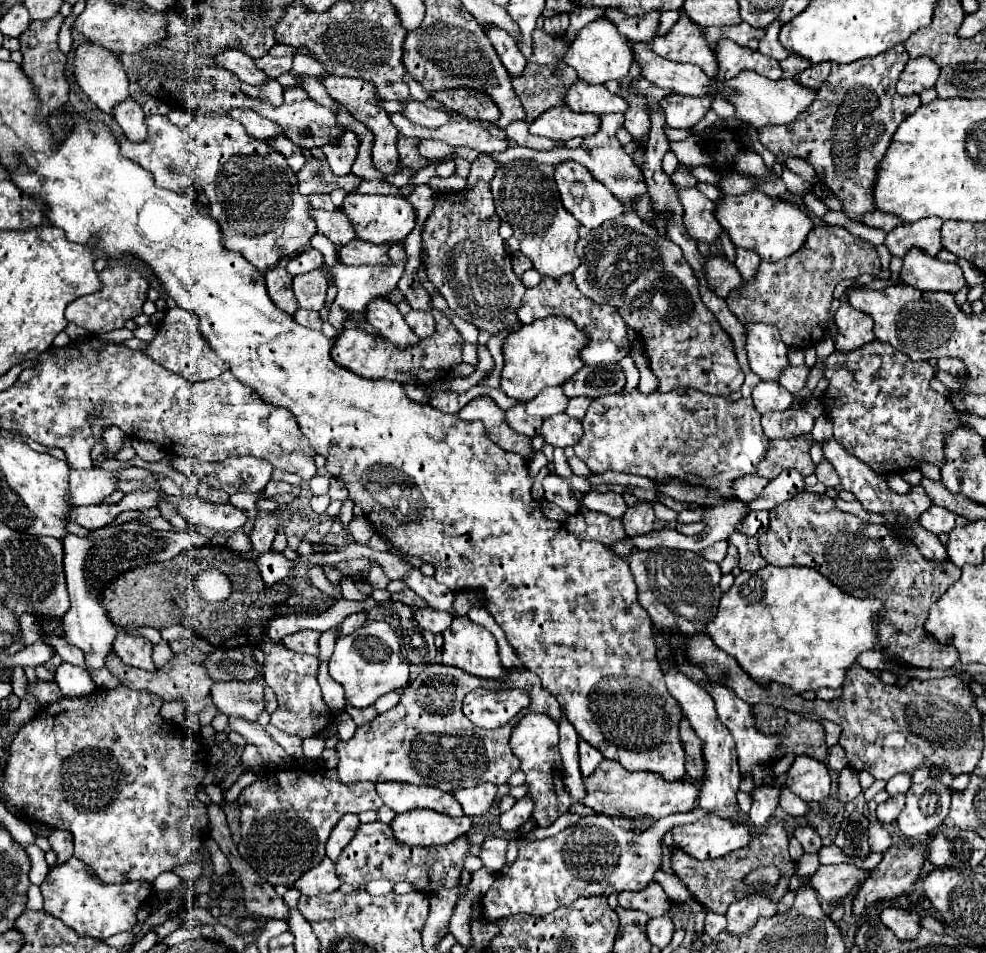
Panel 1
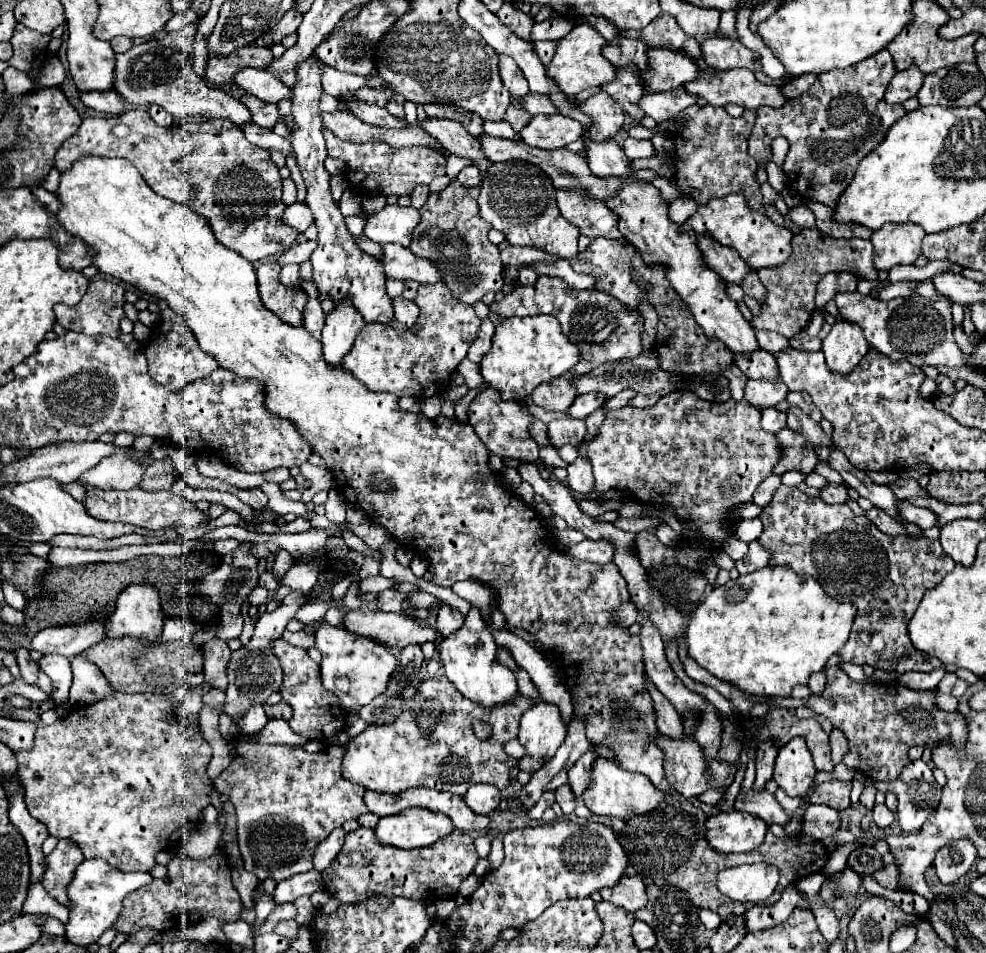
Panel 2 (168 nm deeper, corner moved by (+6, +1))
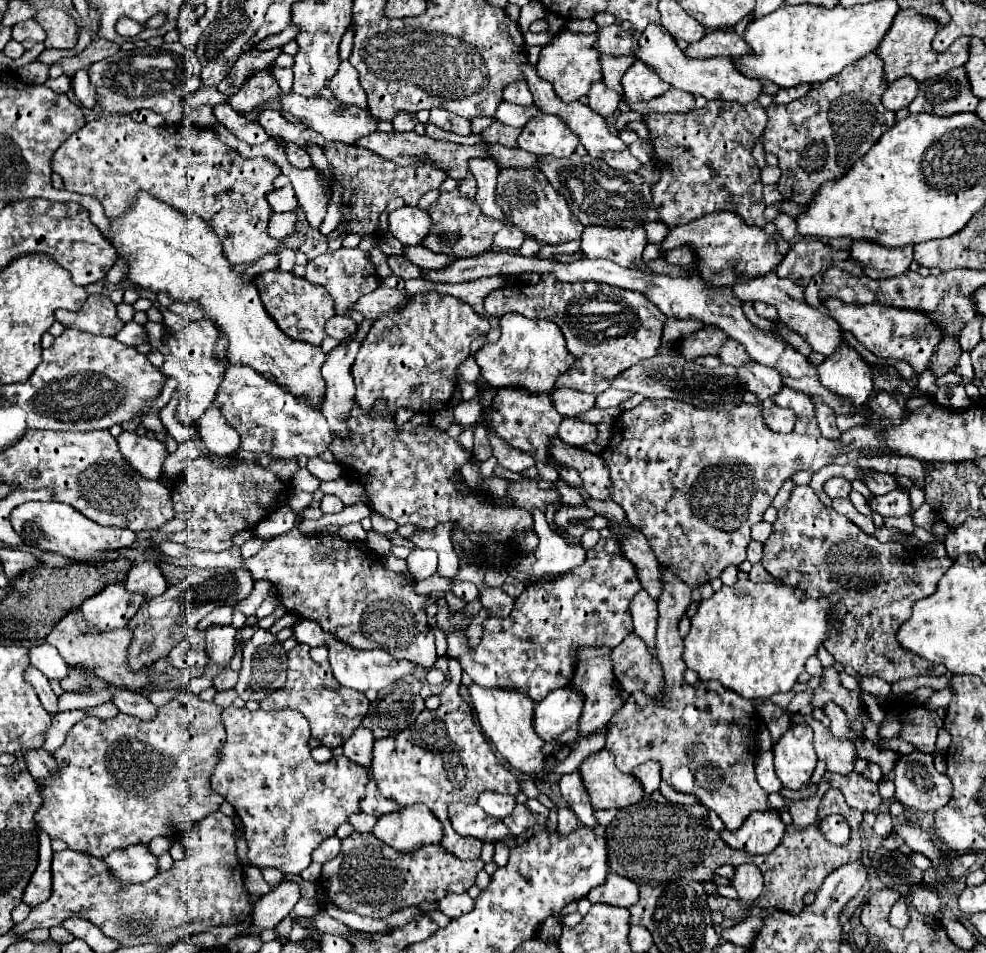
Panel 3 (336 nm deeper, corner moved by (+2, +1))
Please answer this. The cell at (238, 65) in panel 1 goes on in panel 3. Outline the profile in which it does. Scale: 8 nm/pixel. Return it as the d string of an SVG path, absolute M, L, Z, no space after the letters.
M287 92L287 94L279 94L277 96L277 104L283 112L291 112L295 118L299 118L305 126L313 128L315 132L323 134L327 140L341 140L345 144L355 144L355 140L359 136L371 134L377 130L375 120L371 118L369 112L357 108L357 106L345 106L337 100L325 100L325 98L305 98L299 96L295 92Z

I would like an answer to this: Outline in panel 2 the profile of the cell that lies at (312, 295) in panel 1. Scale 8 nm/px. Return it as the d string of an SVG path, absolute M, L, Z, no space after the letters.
M283 266L281 282L287 286L299 286L299 266Z

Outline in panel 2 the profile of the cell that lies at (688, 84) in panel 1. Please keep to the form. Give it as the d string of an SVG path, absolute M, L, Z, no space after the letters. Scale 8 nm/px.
M615 38L603 46L603 56L613 64L613 66L625 66L625 64L635 64L637 68L643 68L647 62L647 44L641 40L631 40L631 38Z

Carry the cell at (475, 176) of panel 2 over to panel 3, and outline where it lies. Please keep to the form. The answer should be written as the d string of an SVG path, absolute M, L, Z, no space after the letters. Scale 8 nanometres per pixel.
M467 174L461 182L459 182L459 192L463 194L463 196L467 196L467 198L475 198L475 178L473 178L473 174Z

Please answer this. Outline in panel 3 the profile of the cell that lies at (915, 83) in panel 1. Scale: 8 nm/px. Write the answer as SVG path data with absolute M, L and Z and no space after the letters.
M903 76L889 84L887 92L883 94L883 106L893 112L897 112L899 108L907 108L917 96L917 90L919 90L919 82L911 76Z

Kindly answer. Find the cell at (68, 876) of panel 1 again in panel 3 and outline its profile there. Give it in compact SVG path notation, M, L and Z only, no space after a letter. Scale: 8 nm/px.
M131 846L127 850L113 850L103 858L109 874L121 884L143 884L157 874L157 858L143 846Z

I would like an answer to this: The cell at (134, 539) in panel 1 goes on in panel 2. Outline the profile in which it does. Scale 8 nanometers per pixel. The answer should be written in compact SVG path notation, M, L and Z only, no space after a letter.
M71 658L71 670L73 684L69 690L69 702L73 706L87 706L89 702L99 702L101 698L107 698L115 692L115 688L109 686L103 672L85 658Z

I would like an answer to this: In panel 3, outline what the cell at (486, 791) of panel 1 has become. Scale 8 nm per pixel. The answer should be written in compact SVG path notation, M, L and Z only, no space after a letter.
M485 790L485 792L479 794L477 804L479 804L487 814L491 814L491 816L503 820L505 816L511 814L511 810L513 810L513 806L515 806L515 796Z

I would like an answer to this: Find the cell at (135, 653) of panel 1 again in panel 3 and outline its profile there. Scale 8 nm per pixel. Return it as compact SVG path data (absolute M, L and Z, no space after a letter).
M153 544L149 550L145 548L127 548L123 550L123 556L133 562L133 568L129 570L129 576L125 580L125 588L129 592L141 594L145 600L161 596L167 590L167 582L157 568L157 556L159 550Z

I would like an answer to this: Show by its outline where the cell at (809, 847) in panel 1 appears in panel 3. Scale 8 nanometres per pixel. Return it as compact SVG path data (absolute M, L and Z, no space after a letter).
M659 566L659 570L661 596L657 598L657 658L663 666L665 694L661 700L645 694L631 694L607 726L605 750L615 756L615 766L621 772L631 772L635 766L651 758L661 762L661 778L671 788L697 796L701 804L721 816L725 828L737 828L747 814L755 810L771 810L767 792L755 778L755 760L751 760L755 758L759 718L751 700L721 686L721 682L685 682L685 662L681 658L683 640L677 624L691 604L693 590L671 568Z

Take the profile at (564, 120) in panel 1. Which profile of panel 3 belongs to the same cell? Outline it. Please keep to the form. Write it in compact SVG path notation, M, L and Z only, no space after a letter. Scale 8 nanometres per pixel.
M545 112L531 118L519 136L519 148L537 156L565 158L575 152L577 144L577 134L561 118Z

